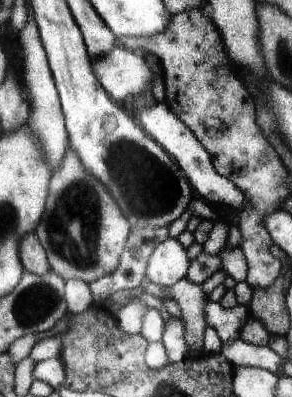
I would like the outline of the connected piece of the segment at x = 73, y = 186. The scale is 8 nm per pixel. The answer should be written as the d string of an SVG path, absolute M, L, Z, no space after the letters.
M73 148L65 152L65 158L61 160L49 183L45 214L42 215L40 223L34 230L40 244L45 248L51 269L64 280L79 278L90 284L116 270L130 230L130 220L126 218L122 208L119 207L101 180L85 169Z

